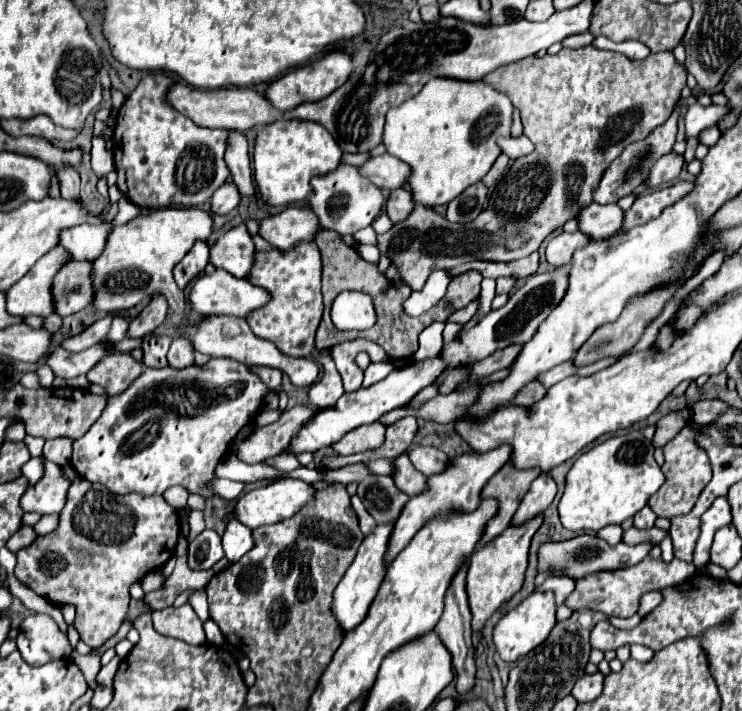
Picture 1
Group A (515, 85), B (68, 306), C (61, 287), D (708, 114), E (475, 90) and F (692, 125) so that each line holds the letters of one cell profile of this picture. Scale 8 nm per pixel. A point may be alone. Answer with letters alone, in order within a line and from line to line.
A
B C
D F
E

